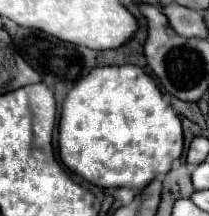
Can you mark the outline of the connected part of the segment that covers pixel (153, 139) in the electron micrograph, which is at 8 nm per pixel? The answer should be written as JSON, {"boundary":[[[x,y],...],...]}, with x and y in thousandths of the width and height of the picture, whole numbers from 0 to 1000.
{"boundary":[[[488,306],[450,315],[411,361],[392,361],[316,444],[278,583],[278,685],[306,769],[478,870],[689,870],[756,806],[794,806],[823,750],[861,731],[880,685],[871,565],[823,491],[785,463],[766,407],[670,306]]]}

